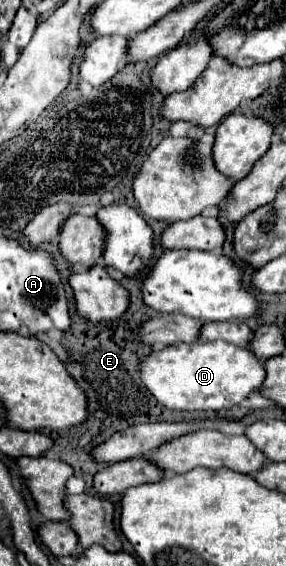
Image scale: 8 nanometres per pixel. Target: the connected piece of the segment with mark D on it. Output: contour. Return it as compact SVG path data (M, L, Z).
M195 341L195 343L179 343L179 345L169 345L165 349L159 349L155 353L151 353L151 357L147 357L147 361L143 361L143 385L147 385L147 389L169 409L177 409L177 411L227 411L227 409L233 409L237 407L241 401L245 401L251 393L257 393L261 387L263 387L263 381L265 381L265 365L253 355L251 349L241 349L241 347L235 347L231 343L225 343L225 341Z

